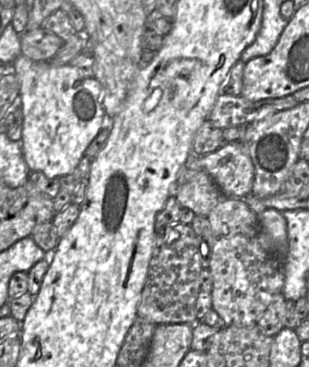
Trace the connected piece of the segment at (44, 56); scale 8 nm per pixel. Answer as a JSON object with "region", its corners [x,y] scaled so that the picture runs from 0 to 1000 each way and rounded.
{"region":[[[136,74],[65,93],[68,144],[107,166],[159,166],[207,117],[204,106]]]}

